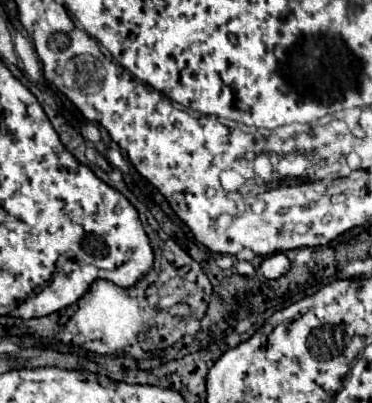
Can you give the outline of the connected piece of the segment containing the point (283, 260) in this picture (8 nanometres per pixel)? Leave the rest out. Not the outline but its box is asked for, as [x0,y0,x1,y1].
[261,252,289,280]

